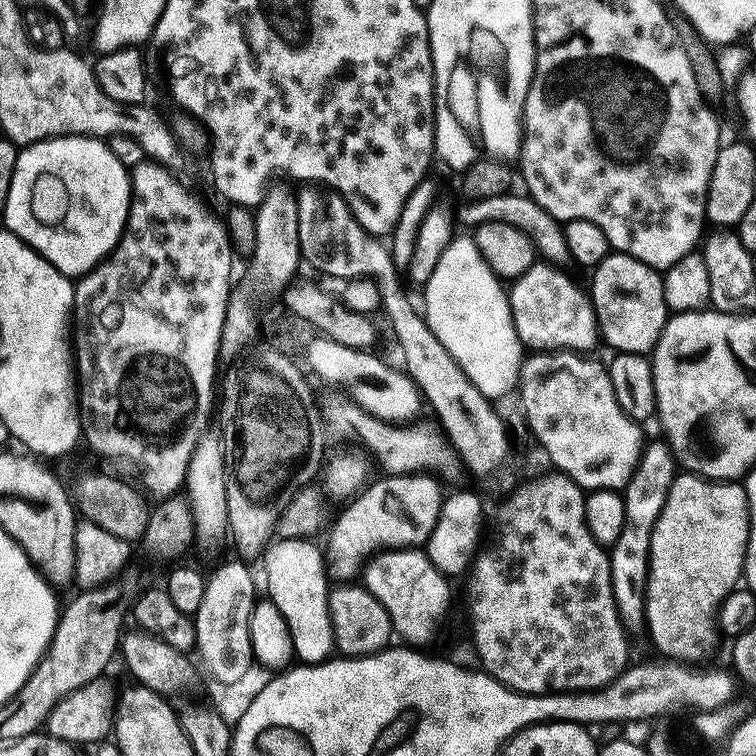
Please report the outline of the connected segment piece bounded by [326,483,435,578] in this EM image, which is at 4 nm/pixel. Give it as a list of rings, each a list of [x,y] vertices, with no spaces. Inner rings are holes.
[[[373,483],[365,487],[365,492],[361,494],[360,500],[356,500],[340,517],[331,525],[332,533],[328,536],[328,546],[326,545],[326,563],[331,575],[344,576],[340,578],[352,578],[361,571],[362,565],[369,558],[377,555],[381,550],[412,550],[419,542],[427,541],[435,524],[384,524],[384,512],[380,512],[380,488],[376,488]]]

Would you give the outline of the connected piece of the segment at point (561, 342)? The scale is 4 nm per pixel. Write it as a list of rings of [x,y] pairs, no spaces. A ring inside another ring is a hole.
[[[537,262],[532,265],[530,270],[526,270],[526,274],[519,276],[516,281],[511,285],[510,291],[508,292],[508,304],[512,308],[512,317],[514,318],[514,326],[518,330],[518,338],[520,343],[524,345],[525,349],[532,350],[532,348],[540,348],[536,350],[543,350],[548,354],[555,354],[557,352],[574,352],[577,354],[588,354],[591,353],[591,348],[595,346],[596,340],[598,344],[598,329],[596,327],[596,312],[592,308],[592,301],[589,293],[584,292],[579,288],[578,285],[574,284],[564,273],[561,267],[555,264],[549,264],[547,262]]]

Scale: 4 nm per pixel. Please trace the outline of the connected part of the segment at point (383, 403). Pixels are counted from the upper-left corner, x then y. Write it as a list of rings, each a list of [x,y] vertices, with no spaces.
[[[315,337],[311,340],[306,348],[308,354],[308,362],[315,374],[330,384],[356,384],[358,382],[372,382],[374,384],[362,384],[359,386],[356,396],[354,395],[355,403],[359,405],[364,412],[370,413],[382,420],[393,423],[404,424],[413,421],[422,406],[422,396],[419,396],[419,387],[413,383],[411,379],[401,369],[394,369],[388,366],[382,359],[374,355],[373,351],[365,349],[357,349],[348,346],[342,346],[341,343],[334,342],[328,337]]]

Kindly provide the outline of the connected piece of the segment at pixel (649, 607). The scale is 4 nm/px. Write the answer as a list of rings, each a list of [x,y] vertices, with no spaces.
[[[680,474],[677,475],[676,480],[670,486],[670,490],[666,494],[666,506],[662,506],[662,514],[658,514],[658,522],[654,525],[654,534],[650,538],[650,554],[648,555],[648,594],[646,597],[646,632],[647,635],[652,635],[652,644],[661,652],[661,657],[667,658],[672,662],[683,662],[688,666],[699,665],[699,660],[704,660],[712,651],[716,648],[716,636],[718,637],[718,617],[720,614],[720,607],[724,599],[728,597],[730,593],[738,588],[744,576],[744,559],[748,556],[748,495],[744,489],[743,483],[740,482],[717,482],[714,480],[705,480],[704,477],[695,474]]]

